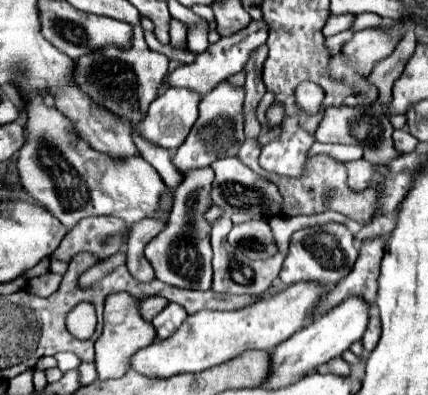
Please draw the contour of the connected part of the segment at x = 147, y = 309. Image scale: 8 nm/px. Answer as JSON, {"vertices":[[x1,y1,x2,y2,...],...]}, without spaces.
{"vertices":[[150,296,142,302,142,316,146,320,152,320,160,310,164,310,168,306,168,300,162,296]]}

